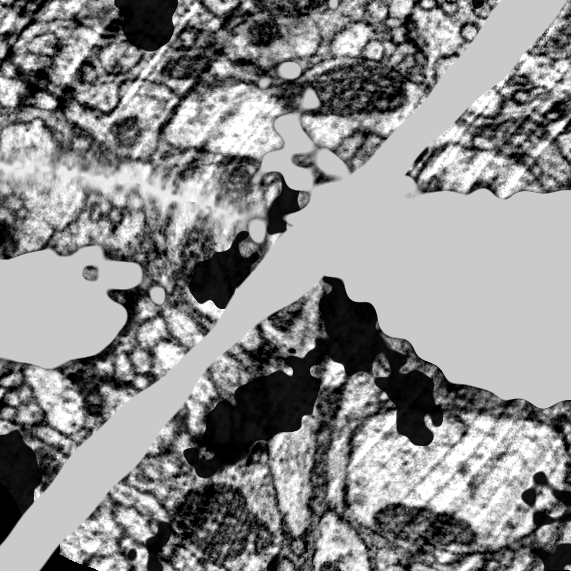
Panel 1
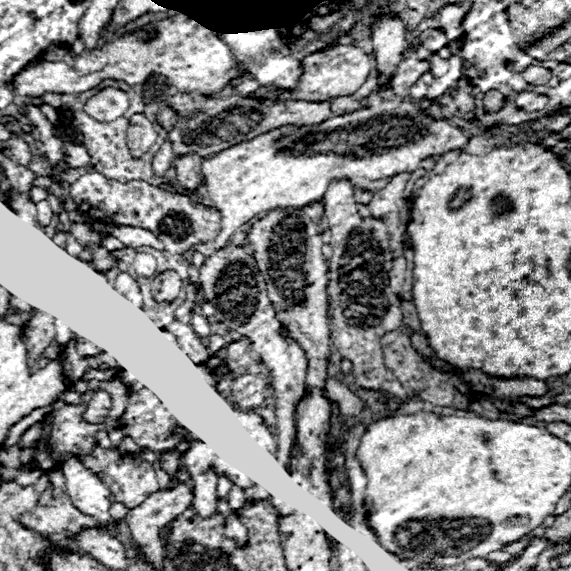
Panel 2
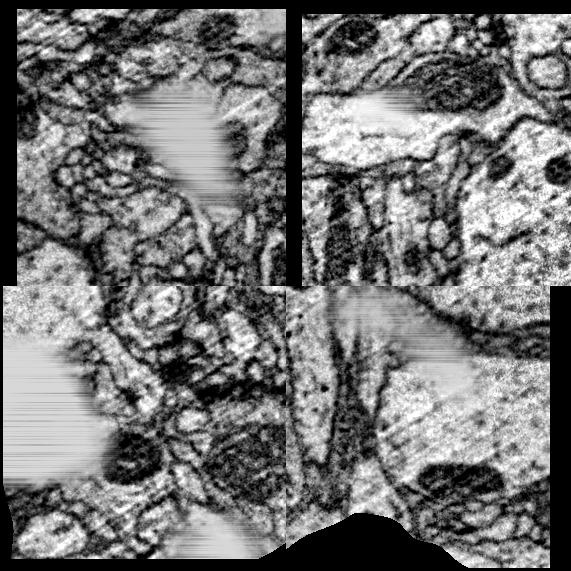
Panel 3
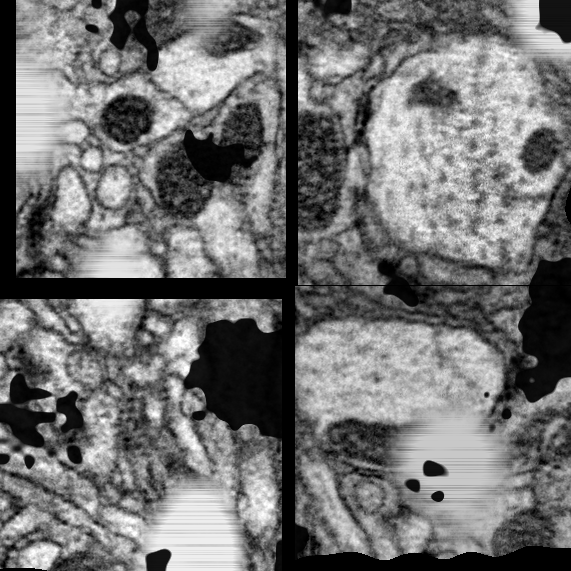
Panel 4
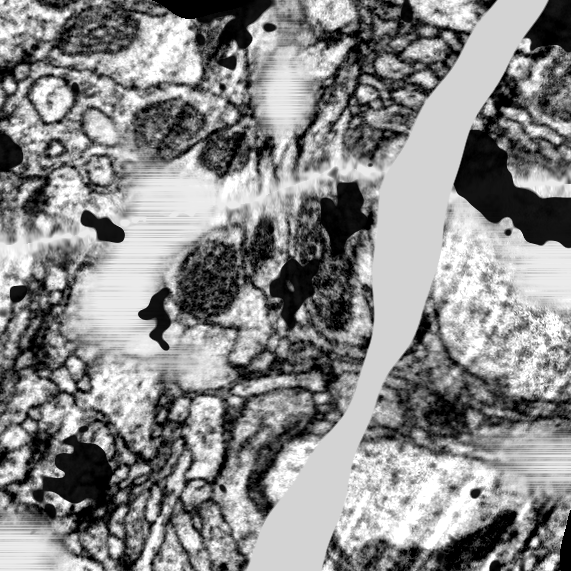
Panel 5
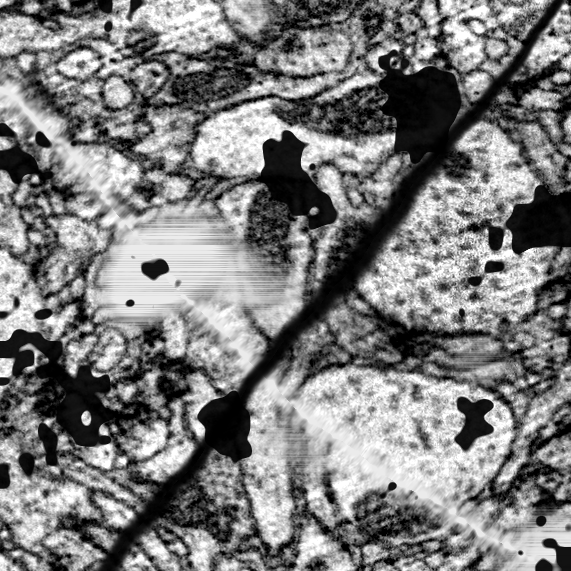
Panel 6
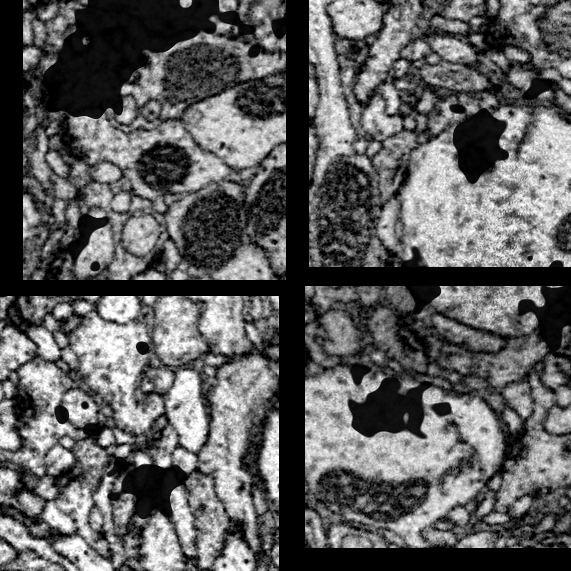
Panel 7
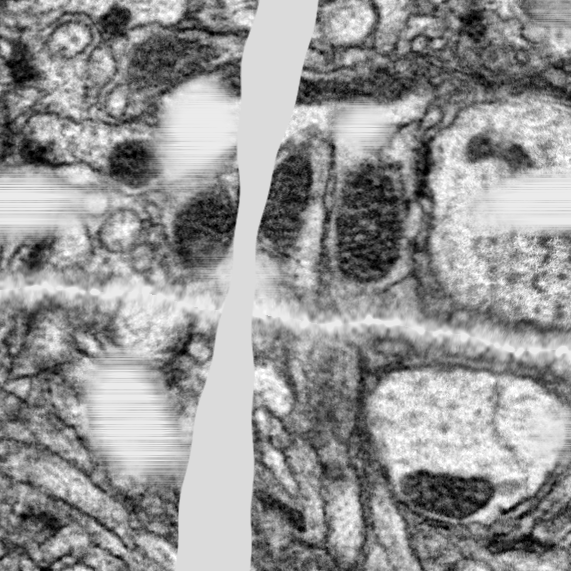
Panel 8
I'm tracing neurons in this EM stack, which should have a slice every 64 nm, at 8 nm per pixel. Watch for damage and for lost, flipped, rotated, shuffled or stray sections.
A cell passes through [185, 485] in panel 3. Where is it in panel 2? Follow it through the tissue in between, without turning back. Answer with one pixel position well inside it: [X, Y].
[108, 551]

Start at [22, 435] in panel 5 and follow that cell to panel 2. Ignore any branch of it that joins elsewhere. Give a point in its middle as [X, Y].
[27, 478]

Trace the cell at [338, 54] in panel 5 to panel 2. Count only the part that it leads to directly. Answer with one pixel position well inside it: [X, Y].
[340, 71]

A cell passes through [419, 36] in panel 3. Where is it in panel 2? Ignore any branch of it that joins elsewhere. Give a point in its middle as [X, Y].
[411, 71]

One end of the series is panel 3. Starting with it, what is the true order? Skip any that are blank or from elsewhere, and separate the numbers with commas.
3, 1, 6, 2, 8, 4, 7, 5

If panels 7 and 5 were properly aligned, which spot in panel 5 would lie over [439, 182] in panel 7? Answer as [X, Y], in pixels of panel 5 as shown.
[462, 247]

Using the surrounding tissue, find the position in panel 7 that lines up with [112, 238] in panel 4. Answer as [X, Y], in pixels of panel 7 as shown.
[102, 300]

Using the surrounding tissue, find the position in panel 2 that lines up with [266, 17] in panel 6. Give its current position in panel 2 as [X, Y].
[277, 51]

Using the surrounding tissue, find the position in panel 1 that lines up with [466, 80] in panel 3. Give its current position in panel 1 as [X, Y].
[375, 83]

